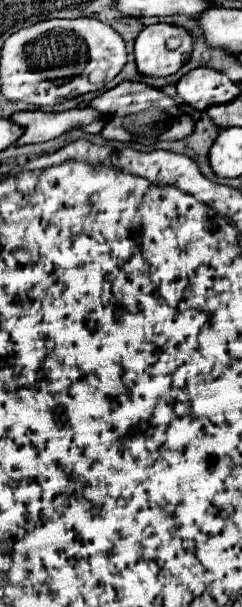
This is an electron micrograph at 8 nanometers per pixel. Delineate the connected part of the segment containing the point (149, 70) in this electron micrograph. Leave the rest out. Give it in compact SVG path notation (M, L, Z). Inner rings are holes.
M159 22L147 26L135 40L135 60L143 76L171 76L175 74L191 56L193 36L175 24ZM169 38L181 38L183 44L175 50L167 48Z

